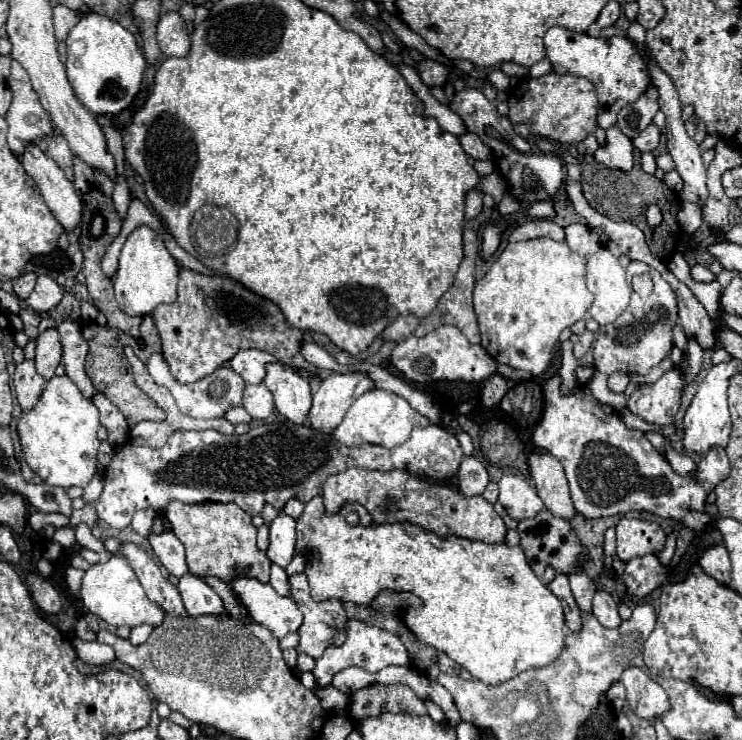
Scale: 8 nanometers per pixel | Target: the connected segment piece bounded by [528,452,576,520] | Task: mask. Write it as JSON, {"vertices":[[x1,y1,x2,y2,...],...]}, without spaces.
{"vertices":[[544,452,544,454,530,454,528,466,530,466,530,476,534,480,536,492,546,504,546,508,554,516,570,520,576,514,576,510,568,494,568,482,562,464,552,454]]}

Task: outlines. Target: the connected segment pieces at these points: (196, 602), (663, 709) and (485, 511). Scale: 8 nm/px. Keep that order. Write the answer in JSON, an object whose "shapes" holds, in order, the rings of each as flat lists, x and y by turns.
{"shapes":[[[190,572,180,578,178,584,184,608,190,616,200,616,200,614,222,614,224,612,224,602,220,596,198,576,192,576]],[[626,668,620,682,626,686,626,700,638,718,654,722,656,718,662,718,666,712,670,712,670,698,666,690,640,668]],[[348,468,340,474,328,476,324,482,324,506,328,514,334,514,342,508,344,502,358,502,362,504,376,524,390,524,390,522,412,522,424,530,436,532,438,536,464,536,470,540,482,542,504,542,506,540,506,524,496,514,490,502,482,496,462,496,458,490,424,482,418,476,410,476,406,472,380,472,380,470,366,470,366,468]]]}

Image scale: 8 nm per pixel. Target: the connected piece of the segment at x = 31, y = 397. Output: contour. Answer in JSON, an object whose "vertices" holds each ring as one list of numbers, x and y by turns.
{"vertices":[[24,360,20,364,16,364,16,372,14,372,14,392,18,398,18,404,22,406,22,410,30,410,34,406,34,402,38,402,42,390,44,390,44,378,36,372,34,360]]}

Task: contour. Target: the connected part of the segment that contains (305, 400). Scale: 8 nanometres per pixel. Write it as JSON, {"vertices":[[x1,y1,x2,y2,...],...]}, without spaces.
{"vertices":[[280,362,266,366,268,374,264,378,264,386,274,394,274,404,276,410,286,416,290,422,294,424,304,424,304,420,310,414,310,406,312,406,312,394,310,394,310,384,308,380,304,380,300,374,296,374,294,368,284,368]]}

